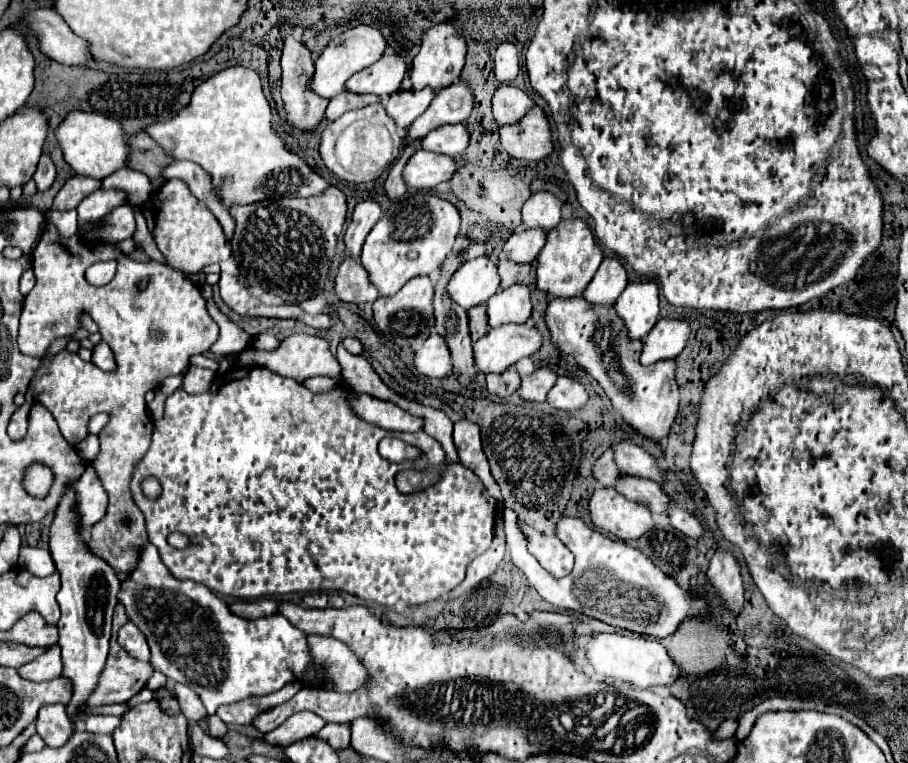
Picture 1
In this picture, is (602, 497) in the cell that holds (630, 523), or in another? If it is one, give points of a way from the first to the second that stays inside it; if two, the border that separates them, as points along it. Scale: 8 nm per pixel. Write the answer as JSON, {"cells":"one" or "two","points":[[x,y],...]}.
{"cells":"one","points":[[614,514]]}

